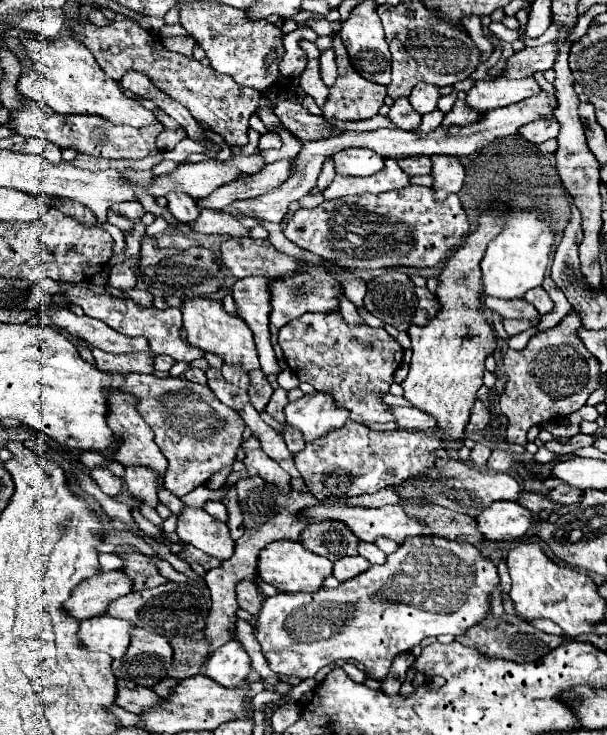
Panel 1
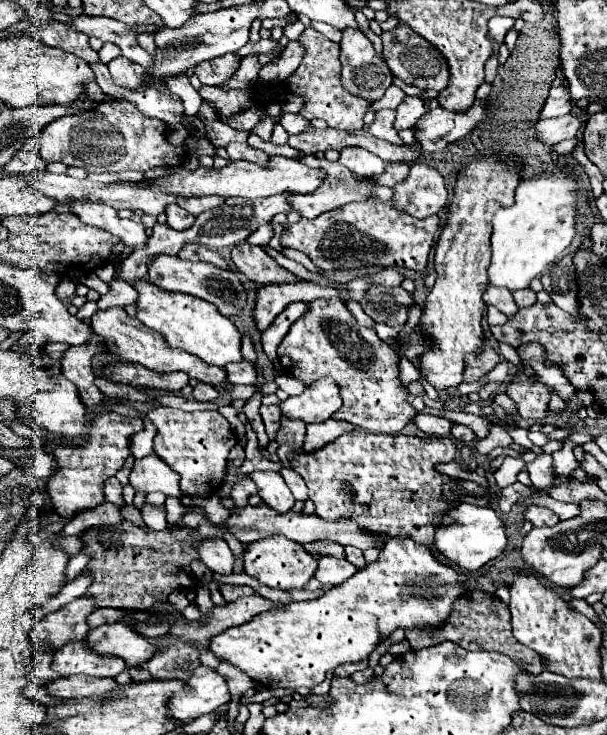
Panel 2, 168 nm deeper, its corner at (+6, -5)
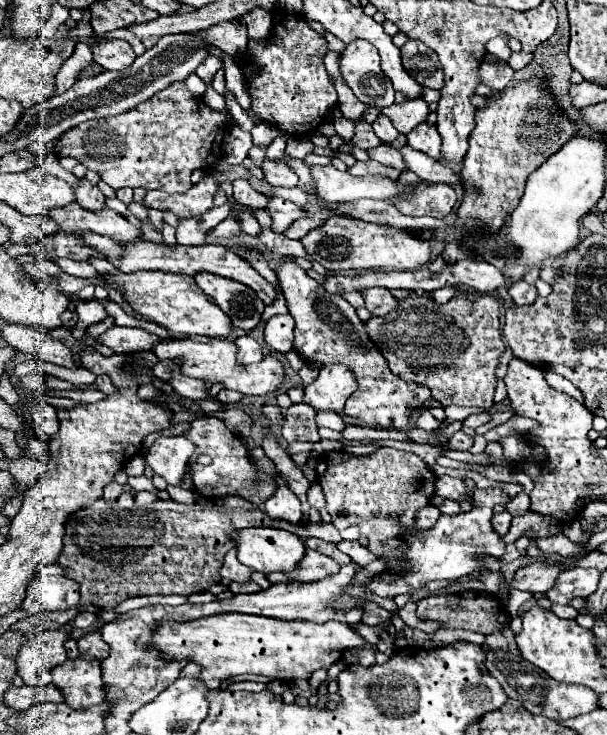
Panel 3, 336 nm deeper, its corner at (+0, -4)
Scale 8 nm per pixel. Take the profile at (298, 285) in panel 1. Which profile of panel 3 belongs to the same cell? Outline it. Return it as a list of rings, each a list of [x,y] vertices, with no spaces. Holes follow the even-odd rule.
[[[274,315],[264,327],[266,343],[278,353],[288,353],[294,341],[294,319],[290,315]]]

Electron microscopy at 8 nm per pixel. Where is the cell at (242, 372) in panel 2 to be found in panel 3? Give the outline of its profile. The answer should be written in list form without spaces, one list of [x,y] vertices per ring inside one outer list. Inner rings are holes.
[[[244,335],[244,337],[238,337],[236,341],[236,347],[238,347],[238,353],[236,353],[236,359],[238,359],[238,363],[258,363],[258,361],[262,361],[262,349],[260,349],[260,345],[256,343],[256,339],[252,339],[252,337],[248,337],[248,335]]]

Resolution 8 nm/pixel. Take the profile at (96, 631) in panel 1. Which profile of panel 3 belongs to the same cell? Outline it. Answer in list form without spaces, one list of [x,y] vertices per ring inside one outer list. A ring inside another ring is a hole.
[[[66,659],[62,665],[58,665],[58,669],[52,669],[52,683],[62,689],[66,703],[72,705],[74,709],[86,709],[106,699],[106,685],[102,681],[102,669],[98,661]]]

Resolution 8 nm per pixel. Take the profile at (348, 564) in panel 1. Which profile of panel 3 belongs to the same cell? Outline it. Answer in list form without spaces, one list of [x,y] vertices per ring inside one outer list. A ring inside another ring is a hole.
[[[308,549],[304,559],[302,559],[302,563],[292,573],[286,573],[286,575],[296,579],[296,581],[304,581],[306,583],[306,581],[326,579],[326,577],[338,573],[338,569],[340,569],[340,565],[332,557]]]

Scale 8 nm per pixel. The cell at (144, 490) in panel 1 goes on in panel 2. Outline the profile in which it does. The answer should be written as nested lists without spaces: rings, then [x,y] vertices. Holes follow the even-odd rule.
[[[150,452],[146,458],[134,462],[130,484],[142,492],[164,492],[166,496],[180,496],[180,474],[176,474],[158,454]]]

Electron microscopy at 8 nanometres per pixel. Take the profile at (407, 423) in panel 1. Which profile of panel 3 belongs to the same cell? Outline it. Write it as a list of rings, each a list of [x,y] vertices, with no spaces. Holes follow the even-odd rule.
[[[478,413],[478,415],[470,415],[462,421],[462,427],[468,427],[468,429],[478,429],[480,425],[488,423],[490,421],[490,415],[488,413]]]

